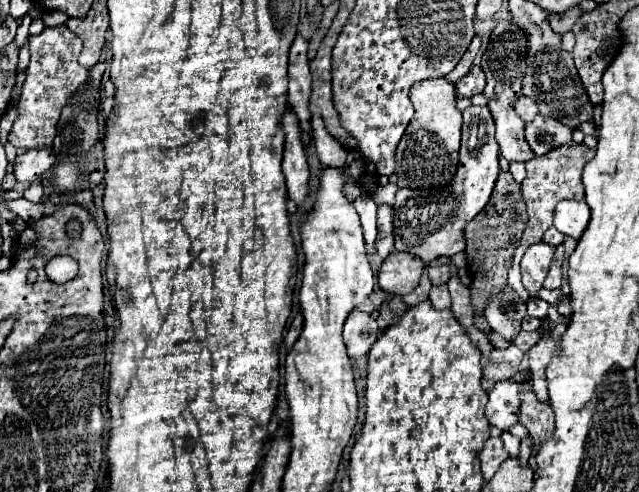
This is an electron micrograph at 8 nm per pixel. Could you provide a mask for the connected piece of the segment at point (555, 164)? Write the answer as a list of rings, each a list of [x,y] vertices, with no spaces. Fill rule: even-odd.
[[[564,144],[544,156],[534,156],[532,160],[526,162],[526,178],[522,180],[522,196],[528,208],[528,226],[524,230],[524,236],[520,240],[520,246],[516,248],[514,260],[512,260],[512,268],[508,274],[508,286],[512,286],[512,290],[516,294],[520,294],[520,298],[525,303],[528,301],[528,292],[524,290],[522,282],[520,282],[520,258],[524,256],[526,248],[540,242],[542,234],[552,226],[552,214],[554,208],[560,200],[584,200],[584,186],[582,186],[582,168],[588,160],[594,158],[594,150],[590,150],[586,144]]]

